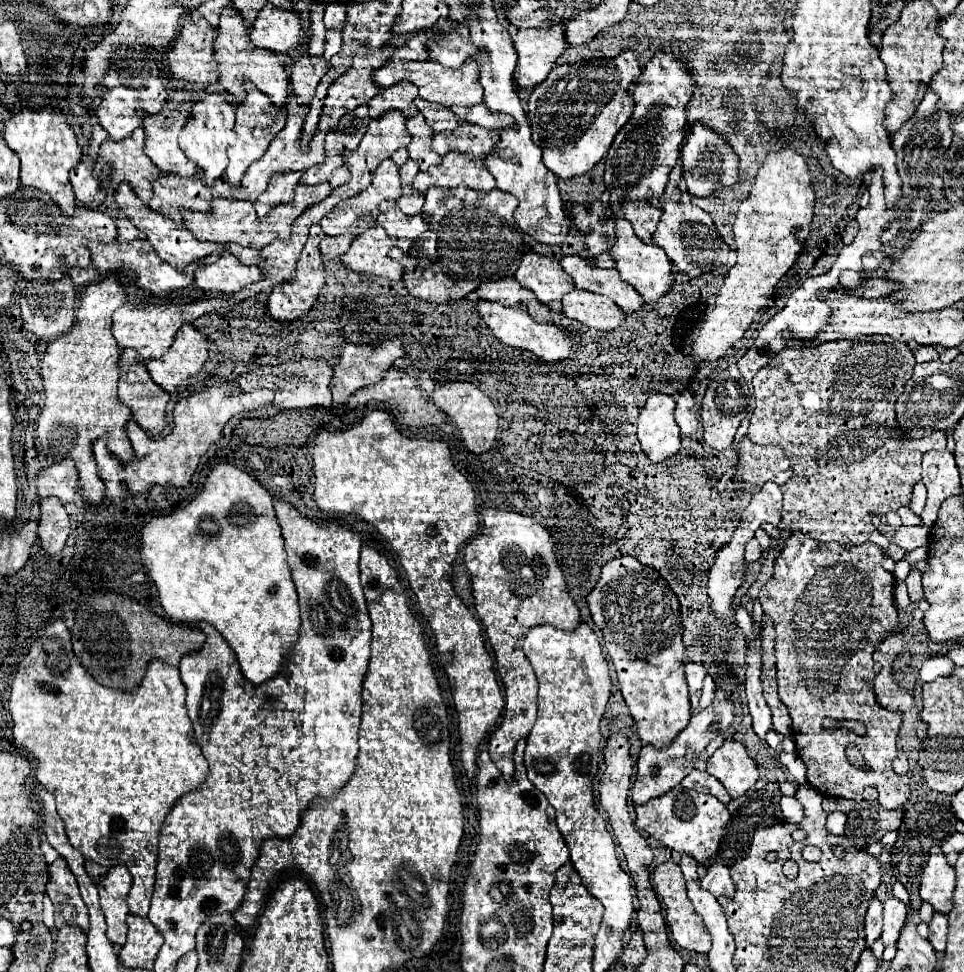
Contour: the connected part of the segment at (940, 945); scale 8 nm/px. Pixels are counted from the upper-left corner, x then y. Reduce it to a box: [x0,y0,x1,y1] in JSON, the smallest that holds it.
[929,914,947,952]

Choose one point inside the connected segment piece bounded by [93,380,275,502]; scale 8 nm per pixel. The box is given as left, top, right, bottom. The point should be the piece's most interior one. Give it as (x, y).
(170, 461)

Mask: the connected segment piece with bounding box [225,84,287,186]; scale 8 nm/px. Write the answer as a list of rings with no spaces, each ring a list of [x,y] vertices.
[[[251,84],[247,86],[247,98],[245,98],[245,102],[241,102],[241,104],[237,106],[237,122],[235,122],[237,142],[235,142],[235,146],[231,146],[231,148],[227,150],[229,166],[227,166],[225,174],[227,174],[227,180],[229,180],[231,186],[239,186],[239,184],[241,184],[241,178],[245,176],[247,168],[249,168],[255,160],[259,160],[259,158],[265,154],[267,146],[273,142],[273,138],[275,138],[275,136],[279,134],[279,130],[285,126],[285,120],[287,120],[287,114],[281,112],[281,110],[277,110],[277,108],[271,104],[271,100],[269,100],[261,90],[257,90],[257,88],[251,86]]]

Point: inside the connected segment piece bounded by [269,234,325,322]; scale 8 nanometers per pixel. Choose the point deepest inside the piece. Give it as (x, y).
(288, 302)

